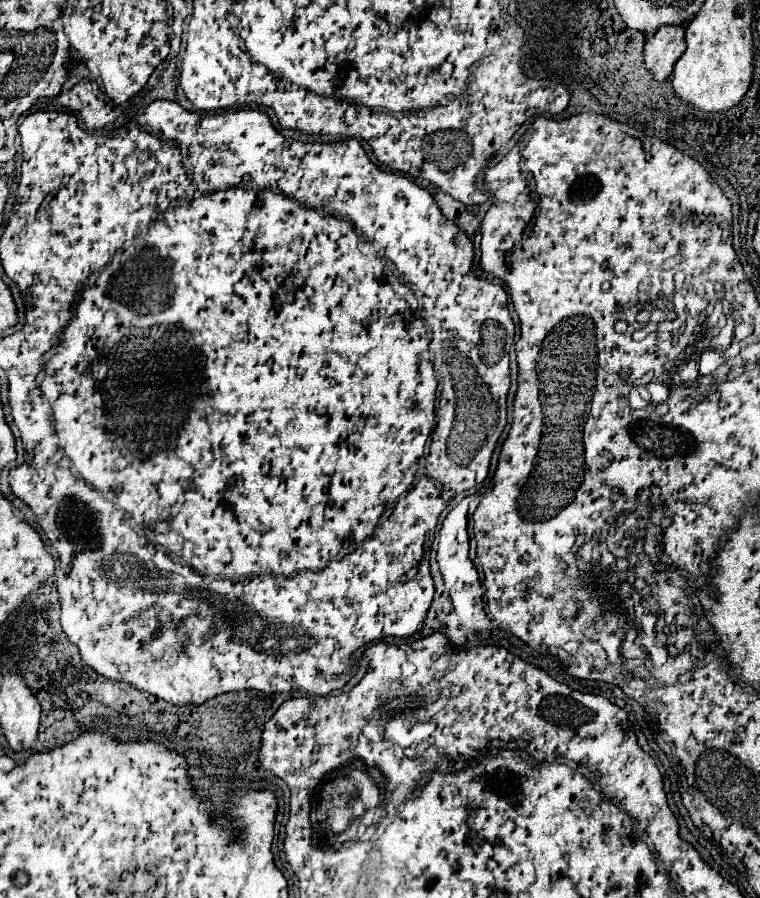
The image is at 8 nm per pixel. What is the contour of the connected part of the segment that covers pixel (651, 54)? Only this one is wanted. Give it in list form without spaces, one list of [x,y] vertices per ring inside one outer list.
[[[661,27],[651,39],[645,41],[645,67],[653,73],[653,79],[669,79],[675,61],[685,51],[683,27]]]

